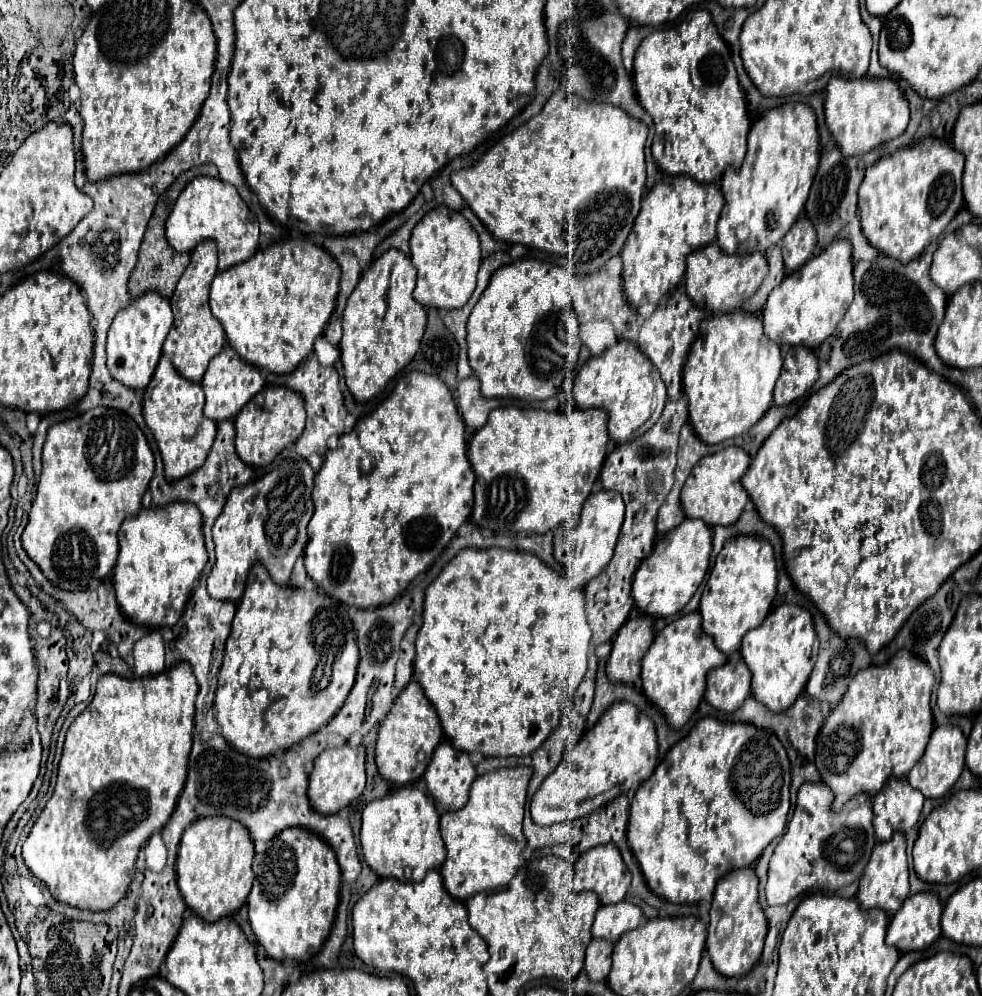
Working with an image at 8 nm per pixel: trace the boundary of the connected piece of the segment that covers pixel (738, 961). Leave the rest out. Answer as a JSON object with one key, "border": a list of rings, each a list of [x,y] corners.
{"border":[[[740,868],[740,870],[730,872],[728,876],[724,876],[718,882],[716,892],[714,892],[714,900],[712,900],[712,908],[710,908],[708,940],[706,940],[706,950],[708,950],[708,956],[710,956],[716,972],[720,972],[722,976],[728,976],[728,978],[746,976],[762,954],[766,932],[768,932],[768,920],[764,916],[762,906],[758,904],[758,878],[756,878],[754,870]]]}

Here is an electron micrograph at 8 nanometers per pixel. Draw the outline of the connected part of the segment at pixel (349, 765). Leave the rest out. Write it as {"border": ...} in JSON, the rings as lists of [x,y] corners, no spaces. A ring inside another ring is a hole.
{"border":[[[342,744],[338,748],[326,748],[314,760],[314,770],[308,776],[308,798],[318,814],[336,814],[364,792],[366,786],[364,758],[366,758],[366,750],[362,744],[360,746]]]}

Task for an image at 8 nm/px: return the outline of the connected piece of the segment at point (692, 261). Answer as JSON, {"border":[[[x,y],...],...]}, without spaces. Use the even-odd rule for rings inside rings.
{"border":[[[716,244],[700,248],[692,252],[686,260],[686,294],[698,308],[706,308],[710,312],[726,312],[740,306],[742,300],[748,300],[762,284],[768,274],[766,256],[760,252],[752,254],[722,254]]]}

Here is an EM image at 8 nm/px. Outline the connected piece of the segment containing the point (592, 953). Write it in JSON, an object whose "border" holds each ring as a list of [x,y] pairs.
{"border":[[[592,940],[586,950],[586,972],[590,980],[606,980],[606,974],[612,966],[612,948],[614,944],[608,940]]]}

